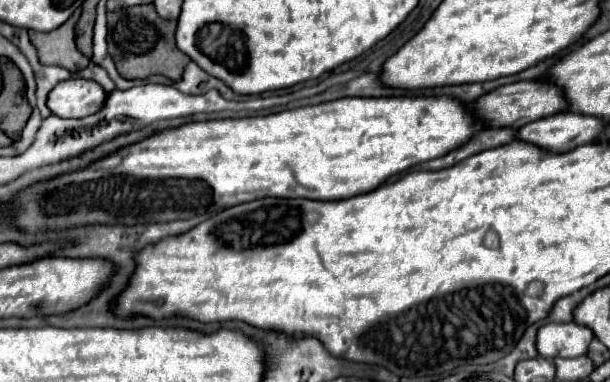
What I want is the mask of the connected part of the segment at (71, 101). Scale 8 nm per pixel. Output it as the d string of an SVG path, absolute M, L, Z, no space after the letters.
M69 79L59 81L53 91L47 95L47 107L57 117L73 117L83 119L93 115L103 107L103 99L107 93L87 79Z

